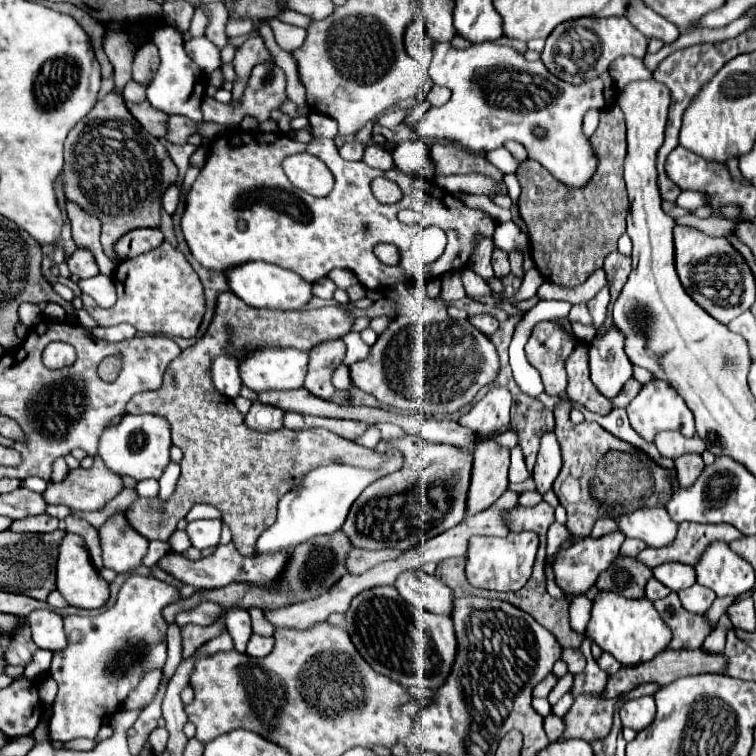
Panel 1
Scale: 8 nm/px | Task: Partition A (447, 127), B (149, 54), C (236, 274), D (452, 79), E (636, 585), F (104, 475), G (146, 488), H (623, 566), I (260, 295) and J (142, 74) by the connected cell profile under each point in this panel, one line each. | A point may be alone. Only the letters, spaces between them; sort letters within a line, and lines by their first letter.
A D
B J
C I
E H
F
G

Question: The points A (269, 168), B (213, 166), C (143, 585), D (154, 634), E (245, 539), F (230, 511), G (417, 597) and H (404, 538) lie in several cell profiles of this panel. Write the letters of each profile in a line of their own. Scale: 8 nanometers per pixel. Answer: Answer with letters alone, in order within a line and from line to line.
A B
C D
E F
G
H

